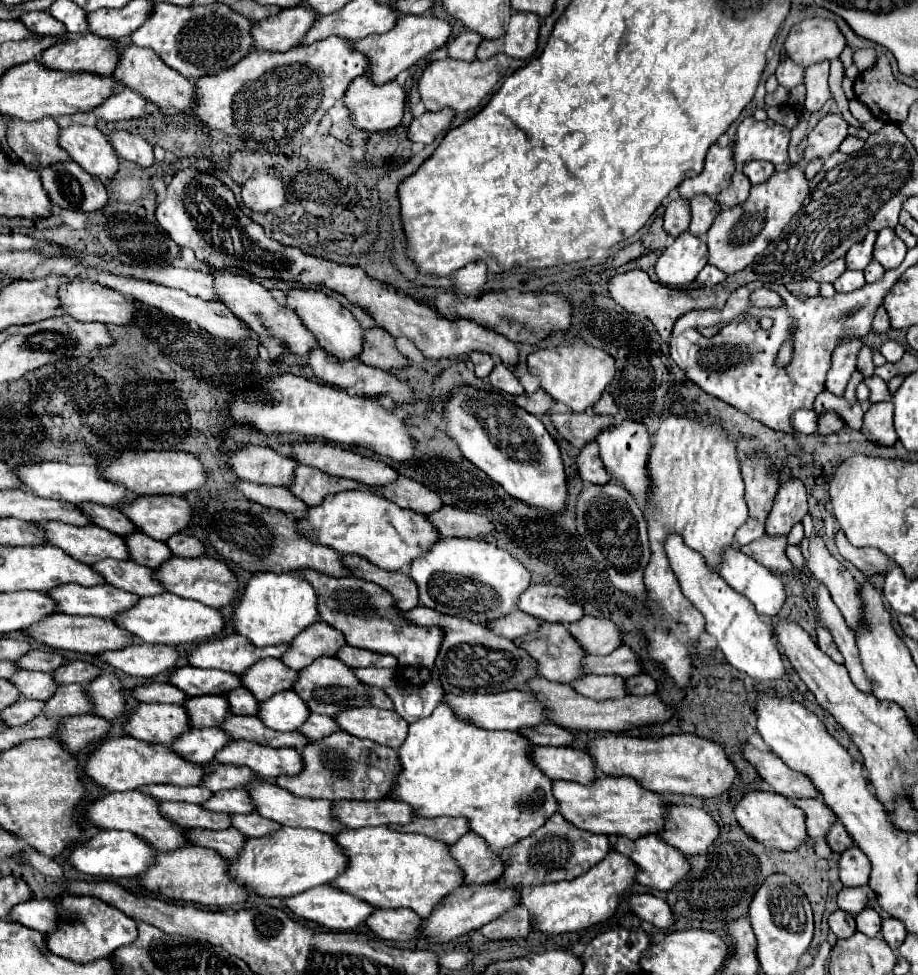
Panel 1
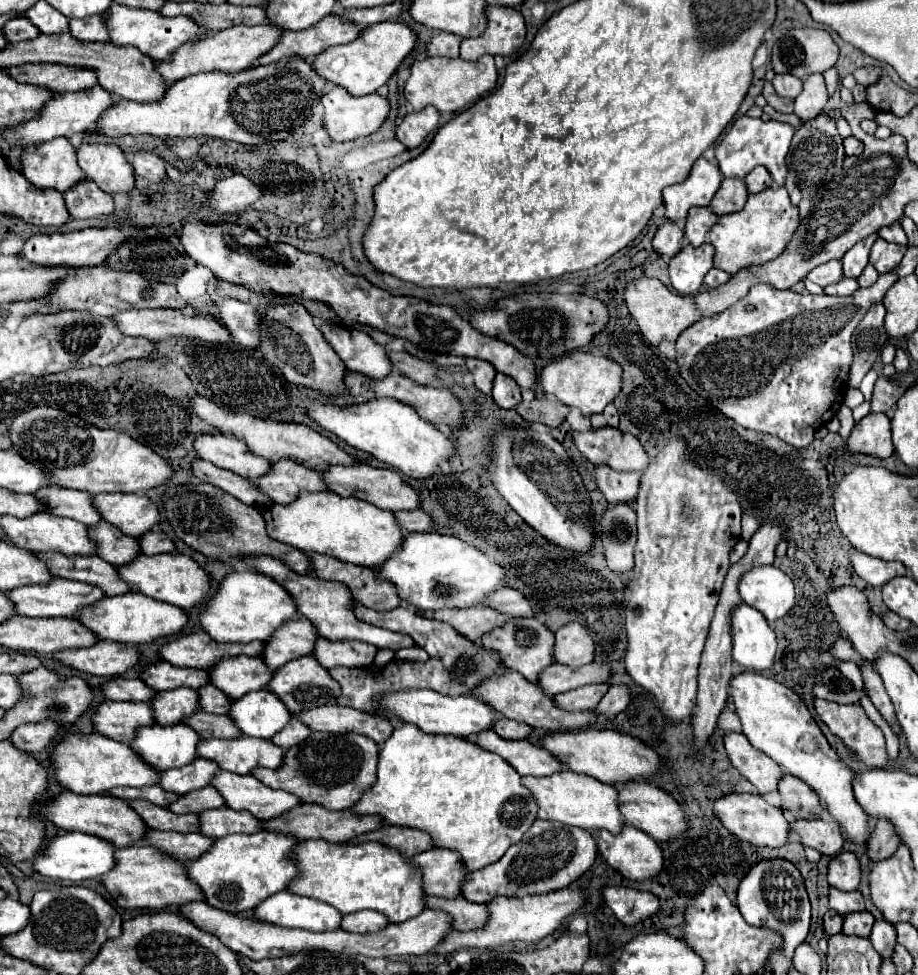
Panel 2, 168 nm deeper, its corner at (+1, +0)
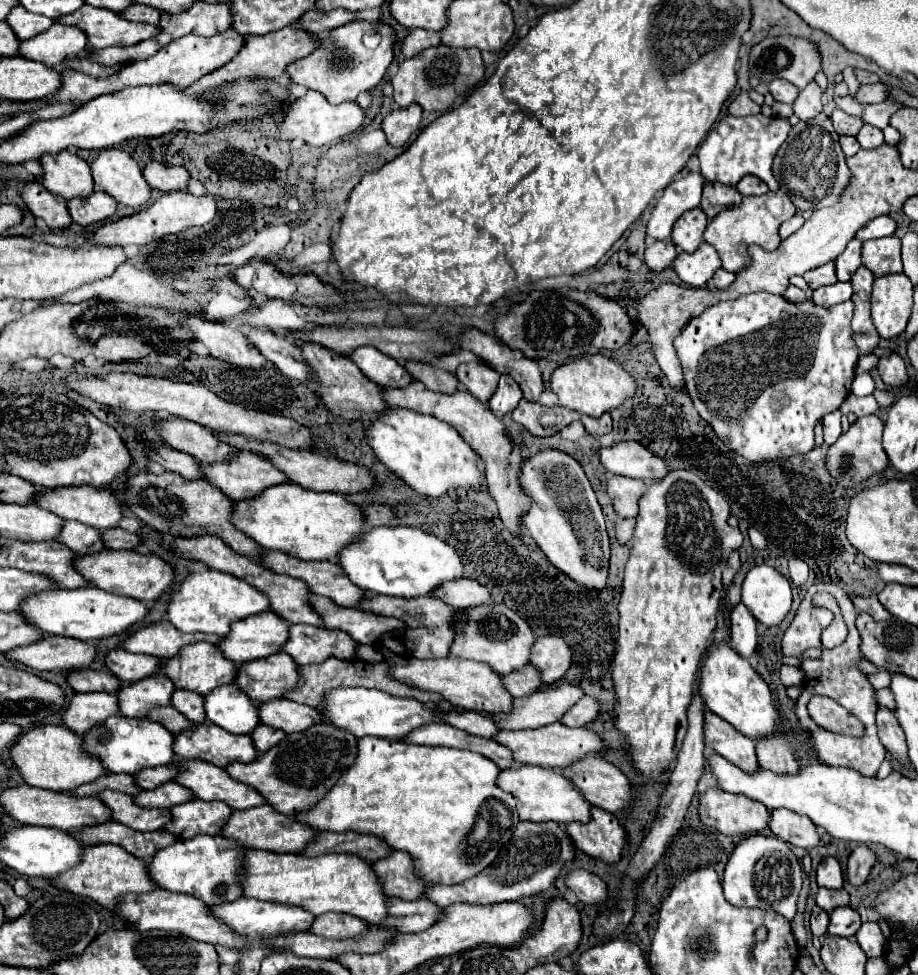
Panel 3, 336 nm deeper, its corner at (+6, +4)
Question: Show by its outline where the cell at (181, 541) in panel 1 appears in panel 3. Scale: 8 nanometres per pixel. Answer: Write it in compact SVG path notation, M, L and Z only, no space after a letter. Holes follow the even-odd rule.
M113 527L113 529L105 529L101 533L101 539L105 543L105 547L109 549L135 549L139 545L137 535L123 531L121 527Z

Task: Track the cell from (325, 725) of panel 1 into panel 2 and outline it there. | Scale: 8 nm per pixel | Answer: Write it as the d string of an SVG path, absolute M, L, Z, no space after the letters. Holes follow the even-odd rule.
M292 717L290 723L286 725L286 729L282 729L280 733L276 733L276 735L272 737L272 743L278 745L278 747L282 747L282 749L288 749L288 747L292 747L292 745L302 743L306 737L310 737L310 733L312 733L312 731L310 731L308 725L304 725L298 717Z

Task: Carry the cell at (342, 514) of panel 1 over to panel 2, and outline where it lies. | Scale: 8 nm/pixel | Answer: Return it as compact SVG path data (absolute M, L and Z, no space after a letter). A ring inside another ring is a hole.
M332 491L300 493L298 499L290 505L274 505L260 511L266 517L270 537L302 549L304 553L326 553L340 561L362 567L380 567L382 561L402 549L406 537L402 527L398 527L396 515L392 511L378 509L376 505L362 499L340 497Z

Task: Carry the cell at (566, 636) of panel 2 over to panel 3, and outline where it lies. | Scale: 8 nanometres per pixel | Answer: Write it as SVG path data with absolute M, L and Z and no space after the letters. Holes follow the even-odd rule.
M555 635L541 637L531 647L529 665L533 665L539 671L543 685L553 685L569 669L571 649L561 637Z

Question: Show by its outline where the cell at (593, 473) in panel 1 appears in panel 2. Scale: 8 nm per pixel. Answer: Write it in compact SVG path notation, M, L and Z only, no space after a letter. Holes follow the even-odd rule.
M596 465L594 467L594 479L598 489L604 493L608 503L616 501L628 501L632 503L636 493L638 493L638 481L640 481L640 471L614 471L608 465Z

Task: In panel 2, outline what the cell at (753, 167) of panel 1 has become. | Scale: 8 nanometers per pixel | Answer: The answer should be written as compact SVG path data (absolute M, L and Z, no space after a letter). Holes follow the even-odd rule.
M756 167L754 171L750 171L744 177L744 183L746 183L746 187L748 187L750 193L758 193L758 191L762 191L762 189L766 189L766 187L772 185L772 177L766 171L766 167Z

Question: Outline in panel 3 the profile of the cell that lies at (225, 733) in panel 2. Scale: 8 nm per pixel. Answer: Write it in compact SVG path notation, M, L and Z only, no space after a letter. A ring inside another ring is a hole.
M165 705L165 707L157 707L157 709L151 709L147 713L147 719L155 721L155 723L161 723L167 731L171 731L173 735L177 735L181 729L187 729L187 723L185 717L181 717L181 713L177 713L171 705Z

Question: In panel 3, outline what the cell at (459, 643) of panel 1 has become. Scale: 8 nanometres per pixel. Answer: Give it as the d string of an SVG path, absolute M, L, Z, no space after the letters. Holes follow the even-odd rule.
M309 595L309 605L321 615L323 629L345 631L357 643L365 643L365 645L373 645L377 637L387 631L405 627L393 617L381 617L363 609L339 607L333 605L333 601L325 601L325 597L317 597L317 595Z

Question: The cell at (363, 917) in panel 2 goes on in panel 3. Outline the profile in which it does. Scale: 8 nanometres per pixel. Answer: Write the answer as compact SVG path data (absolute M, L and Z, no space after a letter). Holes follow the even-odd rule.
M325 913L313 919L313 925L309 927L311 933L323 937L323 939L347 939L347 937L359 937L367 931L365 921L357 921L357 917L345 917L343 913Z

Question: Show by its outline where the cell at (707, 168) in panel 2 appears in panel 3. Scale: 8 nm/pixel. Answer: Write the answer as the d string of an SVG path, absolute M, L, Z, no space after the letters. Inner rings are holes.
M689 173L687 177L671 181L651 211L651 219L647 221L647 237L655 241L667 241L673 223L685 211L699 207L701 189L703 181L699 173Z

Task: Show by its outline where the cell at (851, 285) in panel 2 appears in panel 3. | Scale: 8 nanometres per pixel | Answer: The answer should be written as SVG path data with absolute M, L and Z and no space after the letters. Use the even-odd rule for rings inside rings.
M835 283L835 285L813 291L813 303L821 307L833 307L837 303L849 301L851 295L853 295L851 283Z

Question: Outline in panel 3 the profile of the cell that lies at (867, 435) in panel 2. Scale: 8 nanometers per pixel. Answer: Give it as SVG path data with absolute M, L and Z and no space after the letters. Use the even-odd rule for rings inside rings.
M867 415L867 417L859 417L847 433L843 433L839 437L839 441L835 445L829 447L827 451L827 469L831 473L831 477L837 481L837 485L849 489L855 487L863 481L867 481L869 477L883 473L883 469L887 467L887 457L881 445L881 435L883 435L883 421L877 415Z

